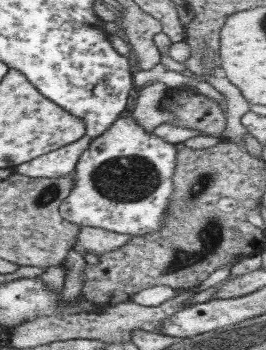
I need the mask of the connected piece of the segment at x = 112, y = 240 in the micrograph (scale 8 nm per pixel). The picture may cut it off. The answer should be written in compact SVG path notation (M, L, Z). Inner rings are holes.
M84 226L84 228L79 228L71 249L82 256L86 252L100 256L104 252L120 249L131 238L128 234L116 234L116 232L106 232L104 229Z

